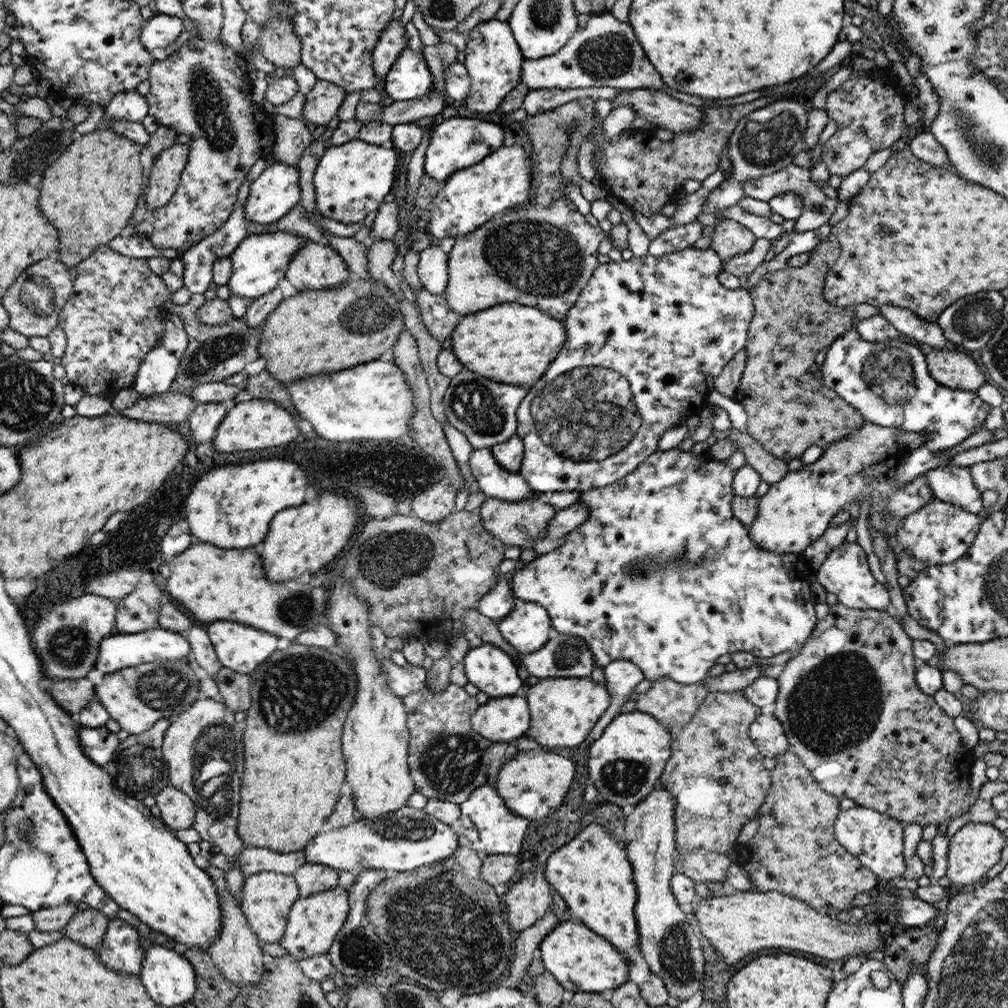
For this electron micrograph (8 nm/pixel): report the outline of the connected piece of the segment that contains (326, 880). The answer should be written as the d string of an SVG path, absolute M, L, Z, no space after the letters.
M304 863L293 874L299 883L300 897L307 898L338 886L338 871L328 865Z

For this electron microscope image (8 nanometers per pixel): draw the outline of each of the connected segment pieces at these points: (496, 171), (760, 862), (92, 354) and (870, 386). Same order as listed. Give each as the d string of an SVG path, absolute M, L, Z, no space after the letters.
M520 146L501 147L496 153L486 156L479 164L454 172L437 192L428 210L431 213L430 219L424 219L423 225L430 228L434 242L446 236L468 234L496 216L524 207L528 194L530 194L528 154Z
M791 749L775 759L776 766L769 771L771 787L757 812L760 822L758 831L750 841L738 844L737 861L749 873L757 892L780 892L802 900L817 911L831 916L836 911L852 910L856 906L854 897L864 892L873 893L878 886L881 886L881 880L856 856L849 853L834 836L834 823L840 811L841 799L828 794Z
M107 244L100 245L87 259L79 262L76 268L75 295L67 300L59 315L58 326L64 330L67 338L61 365L69 382L82 387L84 393L102 394L112 400L119 390L133 386L142 359L160 341L164 333L162 321L167 314L163 303L172 300L172 292L166 288L161 276L151 272L146 259L124 256Z
M855 328L842 333L828 346L819 371L822 372L821 383L853 406L863 420L926 436L926 443L912 450L911 457L902 458L896 473L898 488L904 488L928 470L951 464L953 457L942 455L942 451L958 446L974 432L982 430L991 410L977 391L948 388L934 380L920 347L899 338L881 343L868 342Z

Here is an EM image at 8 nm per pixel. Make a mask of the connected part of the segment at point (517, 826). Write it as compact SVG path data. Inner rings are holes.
M481 786L460 805L462 834L472 842L473 848L487 855L516 855L522 848L524 834L528 831L530 820L513 813L493 786Z

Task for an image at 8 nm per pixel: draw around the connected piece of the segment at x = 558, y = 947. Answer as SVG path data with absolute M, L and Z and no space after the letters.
M562 921L540 943L542 964L564 989L574 992L601 993L614 989L628 979L629 963L608 940L580 922Z

